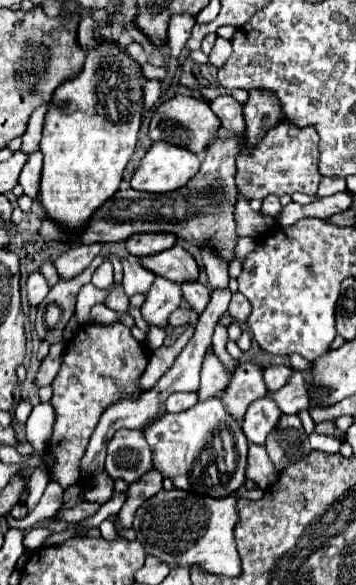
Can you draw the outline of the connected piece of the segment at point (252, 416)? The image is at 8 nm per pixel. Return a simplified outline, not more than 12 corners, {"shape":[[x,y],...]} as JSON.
{"shape":[[270,398],[248,406],[242,430],[248,442],[264,444],[280,414]]}

